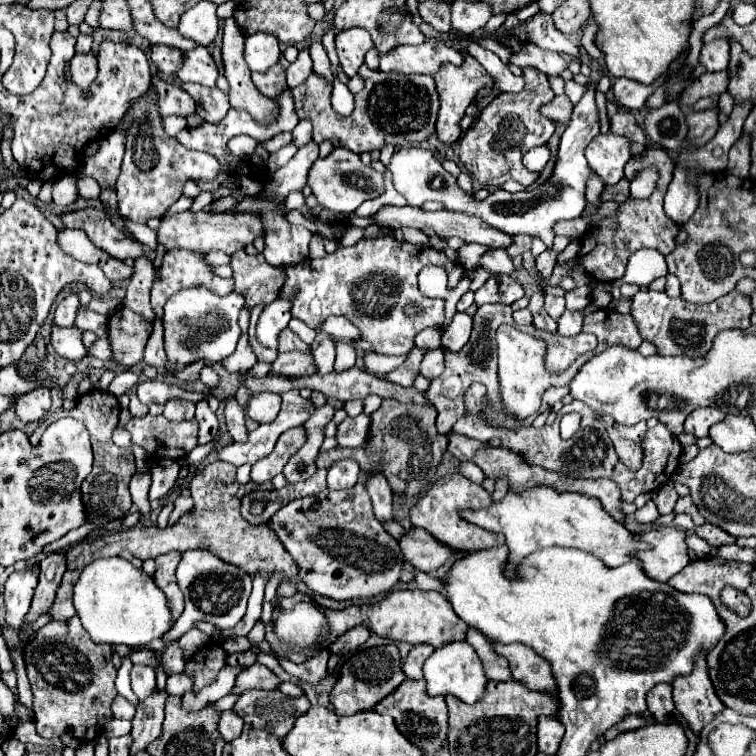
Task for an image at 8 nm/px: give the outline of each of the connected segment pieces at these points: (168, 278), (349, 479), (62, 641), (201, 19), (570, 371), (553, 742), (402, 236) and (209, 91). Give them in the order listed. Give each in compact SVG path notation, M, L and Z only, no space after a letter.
M169 250L161 264L161 280L153 284L151 306L161 316L167 298L187 286L203 284L219 296L227 296L233 290L233 280L215 276L211 266L205 262L205 252L191 250Z
M343 458L331 464L331 468L327 470L327 484L329 488L335 490L343 490L343 488L353 488L359 480L359 464L351 458Z
M73 616L71 620L63 622L49 622L45 624L23 648L23 660L27 668L27 676L33 690L33 714L35 714L35 726L37 734L43 738L55 738L67 732L67 728L73 730L73 734L79 740L95 740L107 720L111 720L111 702L117 696L115 690L115 676L117 670L111 662L111 646L109 644L95 644L87 632L83 632L83 626L79 624L79 618Z
M199 2L197 6L181 14L177 30L185 38L197 42L199 46L209 46L215 40L217 30L219 30L219 20L217 20L215 10L217 10L215 4Z
M505 324L497 330L497 357L499 382L501 382L501 398L503 398L503 377L505 381L505 408L514 418L522 420L540 407L541 396L550 386L568 385L577 374L579 368L594 356L592 353L583 354L563 373L551 374L545 369L546 344L517 328L507 328Z
M539 716L539 724L537 724L537 746L539 746L539 752L555 754L559 750L563 734L565 734L565 726L557 718Z
M411 227L400 228L395 231L394 236L397 240L404 240L416 246L429 246L429 237L419 229Z
M179 84L179 86L187 94L191 94L191 98L195 100L195 106L197 106L197 114L205 122L217 122L217 120L221 120L221 116L227 114L229 100L227 100L227 94L221 92L219 88L205 88L199 84Z

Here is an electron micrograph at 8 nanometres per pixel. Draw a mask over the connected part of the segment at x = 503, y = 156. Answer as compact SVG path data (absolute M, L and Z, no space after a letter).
M525 68L523 78L527 82L525 90L519 94L501 92L497 98L493 98L493 102L485 106L485 110L481 110L473 128L469 128L459 142L461 144L459 160L483 188L499 188L499 184L507 180L515 180L523 186L531 186L539 178L539 172L527 170L523 166L523 160L517 158L521 148L525 154L527 150L545 144L553 136L555 122L541 116L539 110L541 106L549 104L555 98L555 94L549 88L547 76L537 68Z

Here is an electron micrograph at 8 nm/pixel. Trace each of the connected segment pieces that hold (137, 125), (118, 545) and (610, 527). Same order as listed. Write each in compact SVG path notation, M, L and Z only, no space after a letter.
M147 94L143 96L143 100L139 100L139 104L135 104L135 108L131 108L123 126L129 126L129 130L127 130L127 150L125 150L121 174L117 180L117 200L119 200L121 214L125 218L145 224L149 218L163 214L175 200L179 200L183 184L187 180L213 180L217 176L219 162L213 156L207 156L205 152L191 152L191 150L183 148L175 138L165 134L161 116L159 116L159 112L155 112L155 102L147 100Z
M211 462L207 464L189 484L189 490L193 494L195 506L189 514L181 516L181 520L173 528L131 528L127 532L117 534L105 534L101 538L95 538L93 542L79 542L67 550L67 568L69 570L81 570L91 560L103 558L103 556L117 556L121 550L135 552L135 558L147 560L157 558L161 554L167 554L171 550L191 550L191 548L207 548L215 552L221 560L235 564L243 572L247 572L251 578L257 574L275 574L281 572L287 578L295 578L299 568L295 560L289 556L289 552L279 544L279 538L275 532L267 528L267 524L253 526L249 524L239 508L241 508L241 484L235 480L235 466L233 464L221 464Z
M531 486L527 490L513 492L509 490L503 500L491 502L487 508L479 510L461 510L461 518L467 522L489 530L489 532L501 532L505 536L505 546L509 548L505 570L511 574L519 560L523 556L531 554L539 548L549 546L567 546L567 548L579 548L585 550L599 560L603 560L607 566L621 566L625 562L635 560L633 548L637 544L637 538L619 522L615 522L607 512L603 512L599 500L587 494L579 492L557 492L549 486Z

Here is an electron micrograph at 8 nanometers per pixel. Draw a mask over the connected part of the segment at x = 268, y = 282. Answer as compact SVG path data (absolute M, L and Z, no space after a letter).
M239 250L231 256L231 268L235 278L235 290L247 296L247 308L251 310L257 304L273 302L285 284L283 268L273 268L267 264L263 254L249 256L245 250Z

